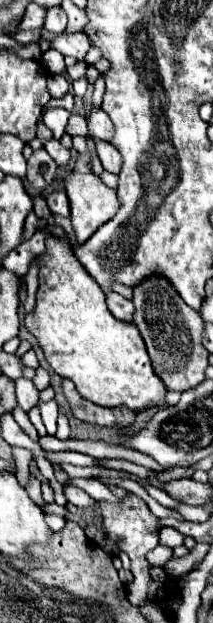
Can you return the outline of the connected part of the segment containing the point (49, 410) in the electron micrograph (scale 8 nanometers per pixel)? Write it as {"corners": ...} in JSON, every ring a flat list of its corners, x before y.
{"corners":[[50,400,46,404,40,404,40,412,42,412,42,422,44,422,48,434,54,434,56,432,56,418,58,418,56,402]]}

